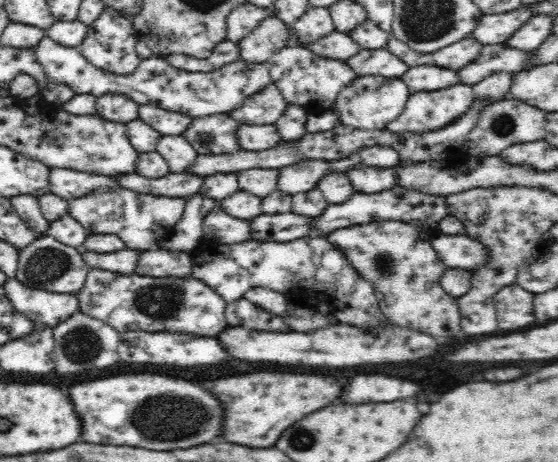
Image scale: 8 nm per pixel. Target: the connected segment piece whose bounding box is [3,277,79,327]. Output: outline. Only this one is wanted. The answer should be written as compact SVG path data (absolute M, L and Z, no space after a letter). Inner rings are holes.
M8 277L3 287L12 306L40 324L55 327L79 310L75 294L32 290L15 277Z

